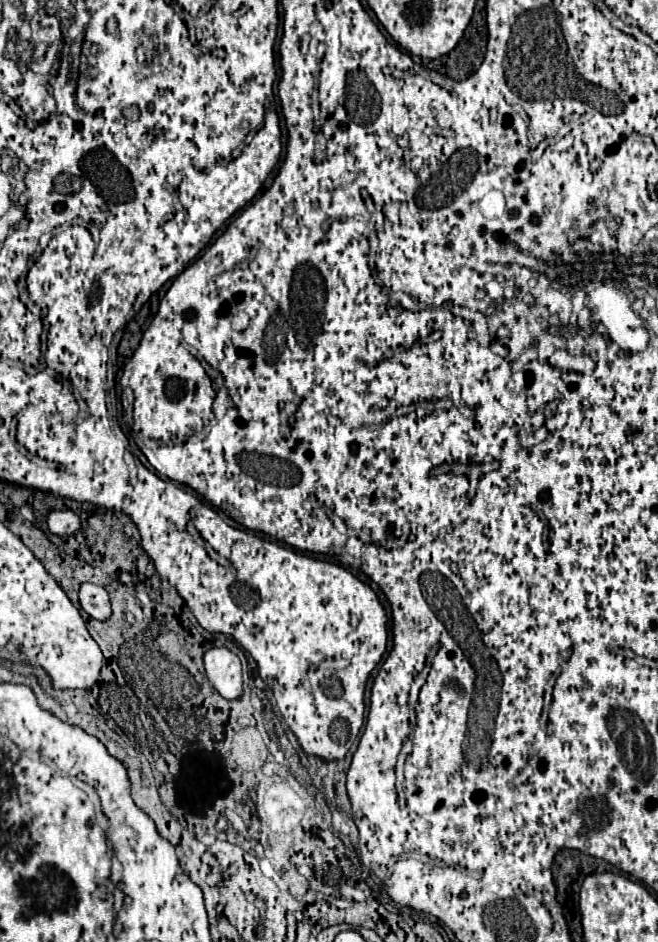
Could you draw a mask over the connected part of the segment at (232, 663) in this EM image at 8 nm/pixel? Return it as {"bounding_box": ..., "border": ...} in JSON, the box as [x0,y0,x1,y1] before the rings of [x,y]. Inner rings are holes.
{"bounding_box":[205,648,243,700],"border":[[[211,648],[205,654],[205,670],[213,688],[227,700],[237,700],[243,694],[241,662],[227,648]]]}

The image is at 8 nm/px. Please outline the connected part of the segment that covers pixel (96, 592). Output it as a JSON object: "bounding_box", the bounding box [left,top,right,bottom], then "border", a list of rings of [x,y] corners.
{"bounding_box":[79,584,111,620],"border":[[[81,584],[79,588],[81,608],[95,620],[107,620],[111,616],[111,602],[105,588],[95,584]]]}

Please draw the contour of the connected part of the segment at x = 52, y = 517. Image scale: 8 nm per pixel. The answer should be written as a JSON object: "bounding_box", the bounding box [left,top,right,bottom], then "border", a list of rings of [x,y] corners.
{"bounding_box":[49,510,81,536],"border":[[[61,510],[61,512],[51,512],[49,514],[49,530],[57,536],[75,534],[75,532],[79,532],[79,528],[81,528],[79,516],[71,510]]]}

